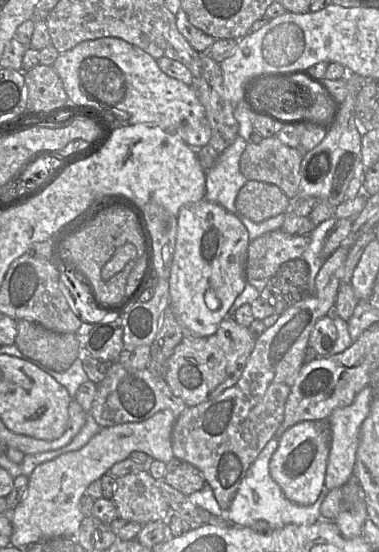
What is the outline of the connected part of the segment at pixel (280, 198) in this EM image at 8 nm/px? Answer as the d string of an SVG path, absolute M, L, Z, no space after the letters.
M251 180L239 190L235 206L243 216L260 223L288 212L292 203L276 185Z

